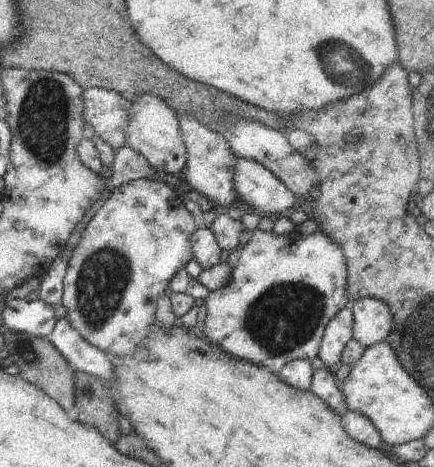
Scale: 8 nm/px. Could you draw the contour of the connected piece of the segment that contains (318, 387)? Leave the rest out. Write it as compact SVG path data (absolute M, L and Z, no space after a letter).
M325 367L314 369L308 390L316 395L327 407L330 407L339 417L347 410L339 384L333 382L331 370Z

